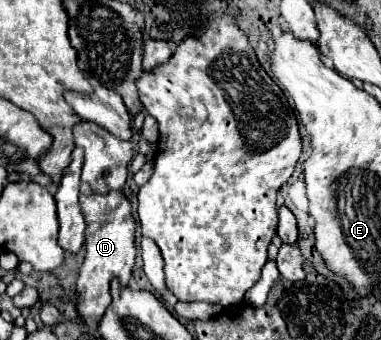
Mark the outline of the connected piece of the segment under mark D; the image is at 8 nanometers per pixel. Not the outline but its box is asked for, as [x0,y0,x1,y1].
[77,192,135,324]

